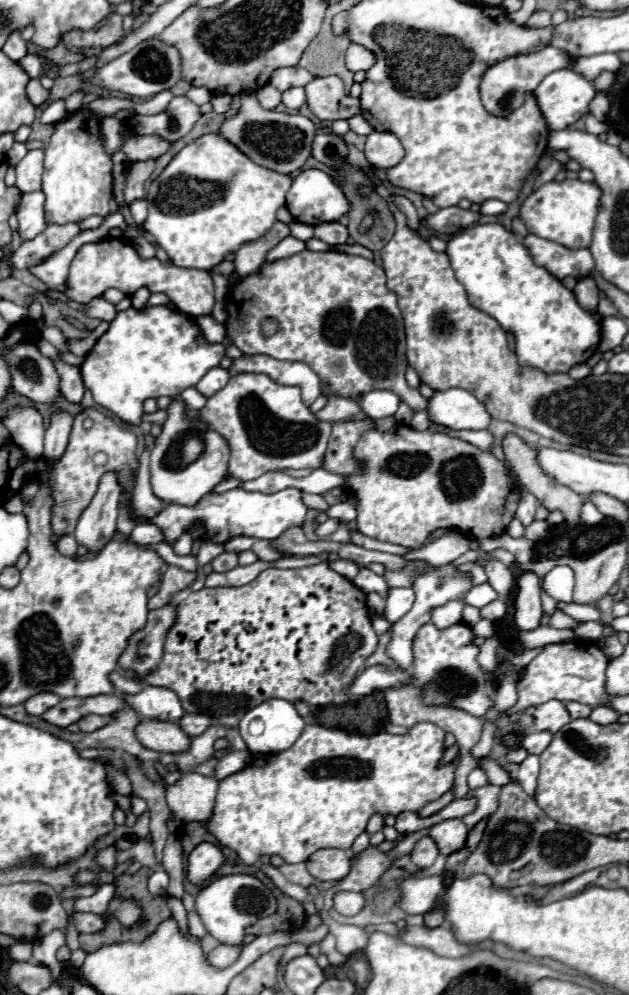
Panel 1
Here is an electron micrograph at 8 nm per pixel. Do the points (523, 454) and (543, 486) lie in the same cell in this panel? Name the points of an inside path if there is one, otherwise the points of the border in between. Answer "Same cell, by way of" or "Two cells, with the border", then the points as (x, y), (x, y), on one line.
Same cell, by way of (527, 471)

